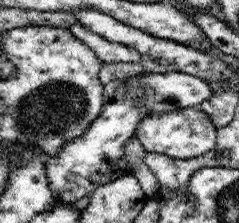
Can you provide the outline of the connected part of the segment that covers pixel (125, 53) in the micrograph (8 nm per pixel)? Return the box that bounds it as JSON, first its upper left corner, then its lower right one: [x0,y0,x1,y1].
[69,23,142,63]

